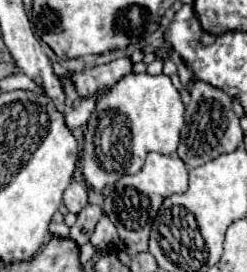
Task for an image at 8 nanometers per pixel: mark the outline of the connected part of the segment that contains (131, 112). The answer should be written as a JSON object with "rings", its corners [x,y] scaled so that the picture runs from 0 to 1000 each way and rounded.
{"rings":[[[506,272],[393,360],[385,404],[336,485],[344,522],[328,559],[328,632],[344,669],[393,706],[433,706],[490,647],[563,632],[603,559],[709,559],[725,485],[741,471],[741,412],[733,346],[692,309],[684,279]]]}

